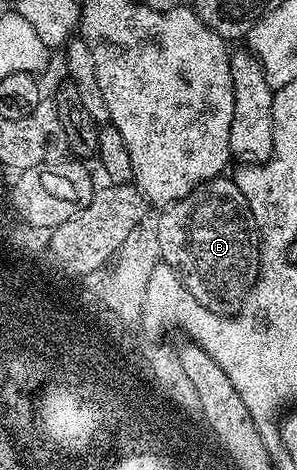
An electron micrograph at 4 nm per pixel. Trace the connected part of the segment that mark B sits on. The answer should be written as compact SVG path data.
M222 175L204 181L183 199L173 202L162 212L165 214L157 217L157 230L161 261L176 271L187 291L191 291L191 295L199 299L199 303L203 303L207 311L233 315L242 308L243 302L257 283L262 247L261 234L257 232L255 215L251 215L247 195L239 191L236 180L229 178L228 181L227 178L228 176Z

